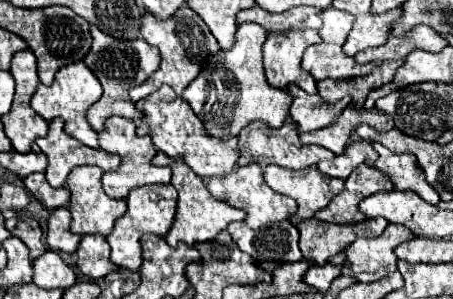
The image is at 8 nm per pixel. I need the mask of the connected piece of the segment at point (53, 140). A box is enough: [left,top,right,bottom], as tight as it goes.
[35,119,119,187]

